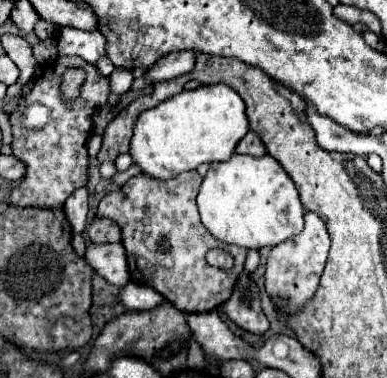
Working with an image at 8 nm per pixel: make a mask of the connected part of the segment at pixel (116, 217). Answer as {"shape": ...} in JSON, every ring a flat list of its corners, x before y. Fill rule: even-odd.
{"shape":[[195,170,183,172,171,180,155,180,139,174,129,178,119,190,105,194,97,208,97,218,111,218,121,228,131,280,157,290,177,310,187,314,209,312,227,302,247,254,245,248,219,242,201,224,195,204,201,180,203,178],[165,242,169,244,167,250,163,248],[213,248,223,248,233,254,233,270,219,270,207,264,205,256]]}

